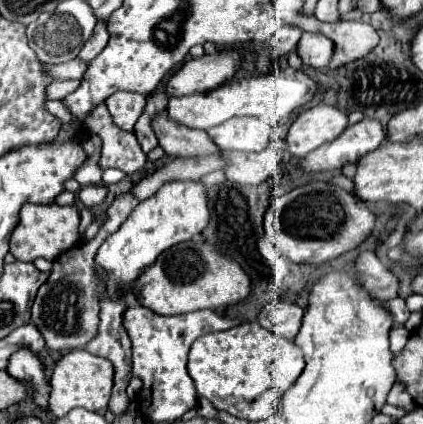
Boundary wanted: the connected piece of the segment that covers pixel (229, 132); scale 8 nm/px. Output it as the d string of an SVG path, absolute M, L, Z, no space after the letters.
M231 118L207 134L221 150L261 152L269 144L269 126L259 118Z

